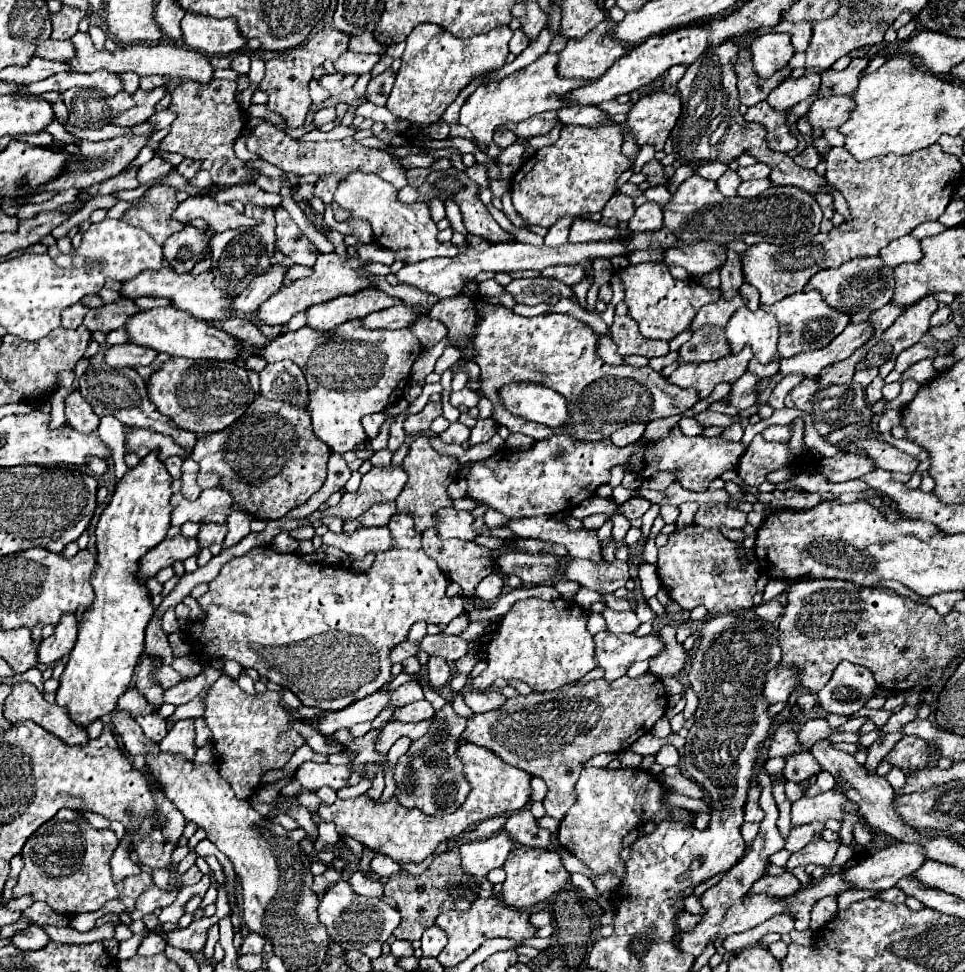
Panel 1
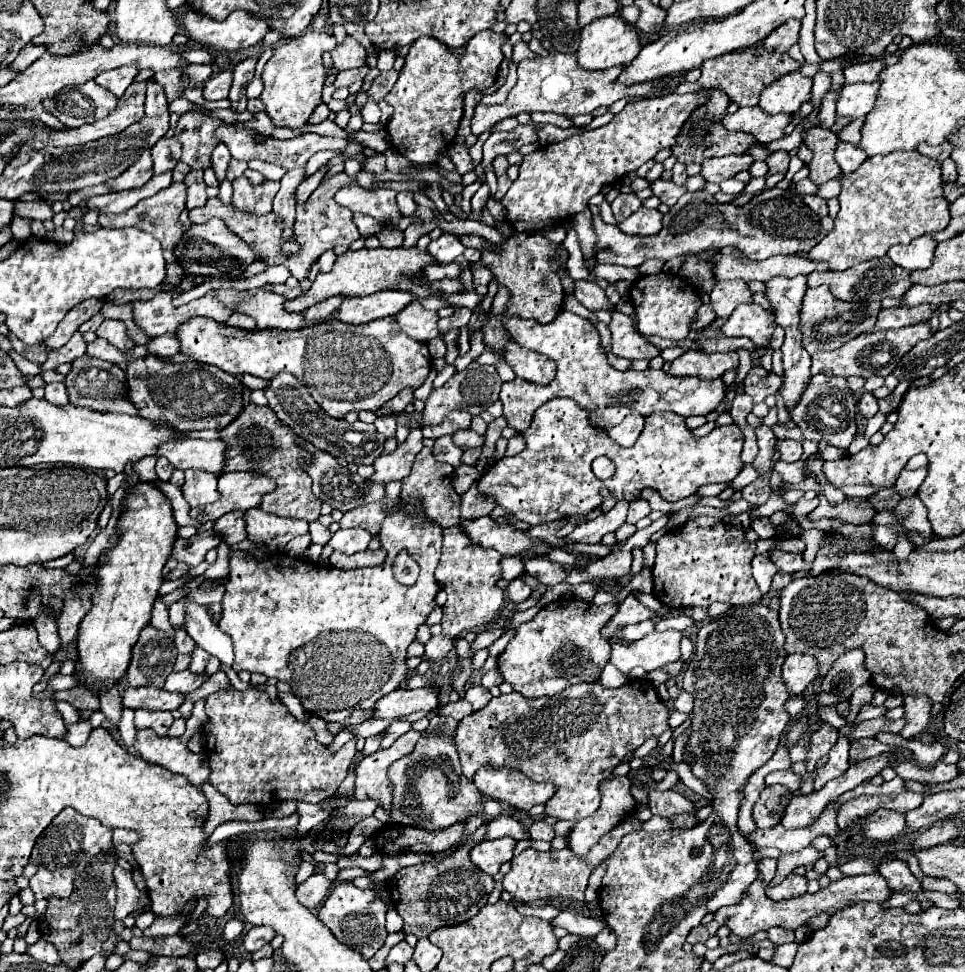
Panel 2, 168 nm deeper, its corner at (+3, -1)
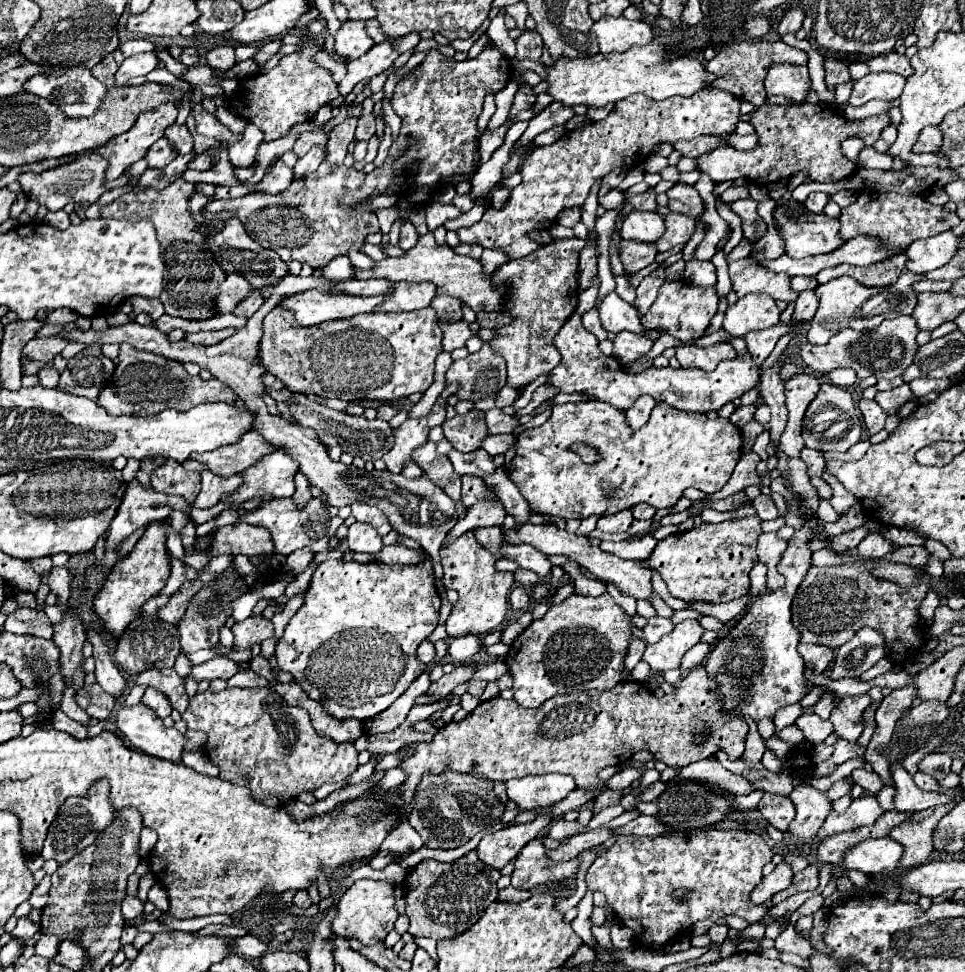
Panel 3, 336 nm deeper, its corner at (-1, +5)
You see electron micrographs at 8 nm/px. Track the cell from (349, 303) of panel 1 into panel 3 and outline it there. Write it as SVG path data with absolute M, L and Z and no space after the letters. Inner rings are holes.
M397 282L385 300L375 308L375 312L411 312L431 304L435 296L435 286L429 282Z

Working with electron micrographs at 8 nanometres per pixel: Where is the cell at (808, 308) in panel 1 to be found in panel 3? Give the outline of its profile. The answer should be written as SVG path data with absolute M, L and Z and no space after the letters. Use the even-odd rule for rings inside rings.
M907 272L907 274L901 274L893 286L887 286L887 288L867 288L867 286L857 284L849 276L841 276L841 278L829 280L827 284L817 286L815 294L819 296L819 310L809 322L807 340L811 344L825 344L825 340L835 336L843 328L853 328L853 330L871 328L873 330L887 318L905 316L905 314L913 312L917 294L911 290L911 284L917 280L921 280L921 276Z

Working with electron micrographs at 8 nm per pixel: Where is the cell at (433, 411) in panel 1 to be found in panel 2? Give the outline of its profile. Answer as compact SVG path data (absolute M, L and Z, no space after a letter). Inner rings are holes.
M473 362L469 366L469 370L455 372L455 376L451 380L447 380L441 388L431 392L429 400L425 402L425 410L423 410L423 424L437 424L437 422L441 422L451 410L467 410L473 416L479 416L493 402L499 400L501 384L503 382L501 382L495 366L481 366L481 364Z

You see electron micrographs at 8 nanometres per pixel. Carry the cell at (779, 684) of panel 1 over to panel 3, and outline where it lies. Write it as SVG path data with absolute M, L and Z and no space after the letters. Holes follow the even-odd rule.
M799 644L799 654L803 656L805 664L811 668L811 672L817 676L821 674L829 662L835 658L835 650L829 650L825 646L813 646L813 644Z

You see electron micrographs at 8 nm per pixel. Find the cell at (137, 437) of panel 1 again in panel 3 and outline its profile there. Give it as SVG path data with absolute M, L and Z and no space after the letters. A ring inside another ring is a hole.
M249 430L235 444L221 446L205 454L193 454L191 458L203 462L207 470L211 470L217 476L233 476L237 472L243 472L269 452L273 452L273 446L265 442L265 438L259 432Z

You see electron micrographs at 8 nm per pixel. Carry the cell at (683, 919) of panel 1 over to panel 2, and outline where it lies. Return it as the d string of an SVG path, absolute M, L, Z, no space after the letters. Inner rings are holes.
M713 920L713 922L709 922L707 926L699 924L697 928L693 928L693 930L689 932L687 942L689 942L689 944L697 944L697 942L705 944L711 936L715 936L715 934L717 934L717 930L719 930L719 926L717 926L717 922L715 922L715 920Z

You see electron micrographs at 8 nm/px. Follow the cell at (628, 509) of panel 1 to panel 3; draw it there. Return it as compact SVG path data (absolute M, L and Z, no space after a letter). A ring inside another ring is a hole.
M641 502L641 504L633 506L631 510L633 510L633 518L637 518L637 520L651 520L655 514L655 508L647 502Z

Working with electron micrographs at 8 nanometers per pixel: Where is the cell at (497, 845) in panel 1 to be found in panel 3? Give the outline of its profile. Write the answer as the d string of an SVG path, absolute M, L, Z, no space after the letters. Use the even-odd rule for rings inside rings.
M539 814L533 822L507 826L507 828L501 828L499 832L495 832L495 834L487 834L477 846L479 858L485 864L501 870L521 852L521 848L527 842L531 842L533 838L537 838L541 834L541 830L549 824L549 820L551 820L549 816Z

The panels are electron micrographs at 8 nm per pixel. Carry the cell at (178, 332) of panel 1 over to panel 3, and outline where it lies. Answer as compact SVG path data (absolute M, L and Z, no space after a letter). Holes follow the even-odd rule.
M273 308L263 320L257 362L291 392L341 398L345 402L391 402L413 392L425 392L433 384L441 338L443 332L433 308L401 314L357 314L313 328L301 328L289 312Z

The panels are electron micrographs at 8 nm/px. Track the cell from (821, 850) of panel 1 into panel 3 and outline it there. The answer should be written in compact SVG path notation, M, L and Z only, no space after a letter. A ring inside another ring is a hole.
M783 860L769 876L765 876L765 878L761 880L761 884L753 890L751 900L753 900L755 904L765 904L775 892L787 888L791 878L793 878L793 870L791 870L791 866Z

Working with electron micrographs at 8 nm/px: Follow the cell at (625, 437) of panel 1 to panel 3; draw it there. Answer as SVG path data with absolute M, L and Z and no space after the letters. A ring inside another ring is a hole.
M639 396L637 402L625 412L625 416L627 416L625 422L627 422L627 426L629 426L633 432L637 432L637 430L649 420L649 414L651 414L653 406L655 406L655 400L653 400L653 398L649 398L649 396Z

